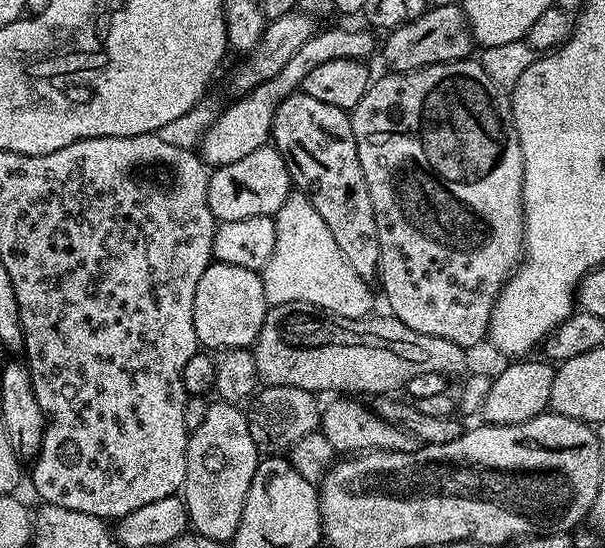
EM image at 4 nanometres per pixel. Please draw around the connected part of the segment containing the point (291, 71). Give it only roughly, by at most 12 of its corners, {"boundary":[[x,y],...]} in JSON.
{"boundary":[[364,30],[317,32],[278,76],[225,107],[199,142],[204,165],[269,145],[282,100],[330,60],[368,60]]}

